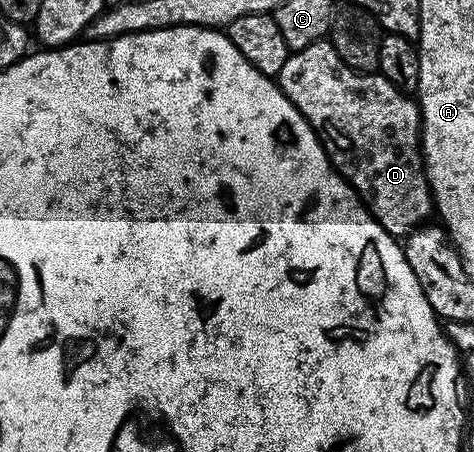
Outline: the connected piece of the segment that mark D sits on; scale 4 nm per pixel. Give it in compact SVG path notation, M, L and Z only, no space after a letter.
M329 40L293 51L284 68L280 68L276 81L316 132L335 170L350 183L370 215L393 238L405 239L411 230L429 219L426 217L434 210L434 200L426 179L426 164L422 161L422 116L411 95L396 89L377 72L353 70L344 64Z

